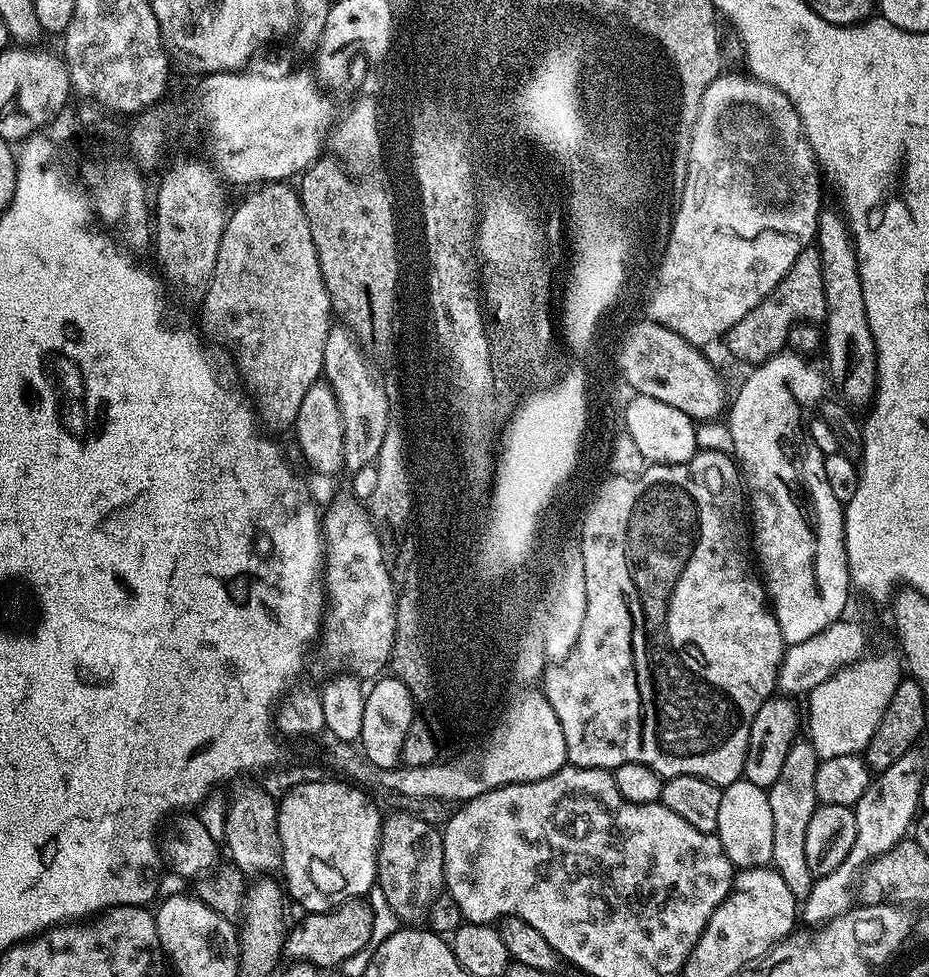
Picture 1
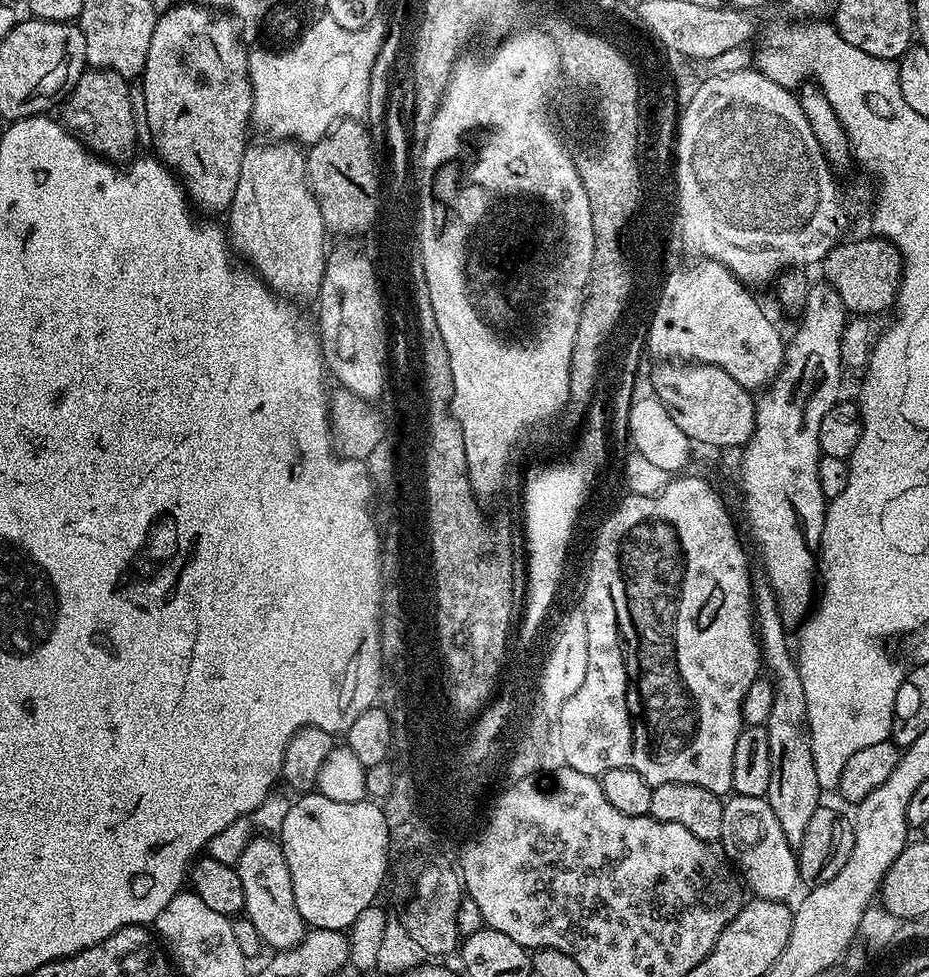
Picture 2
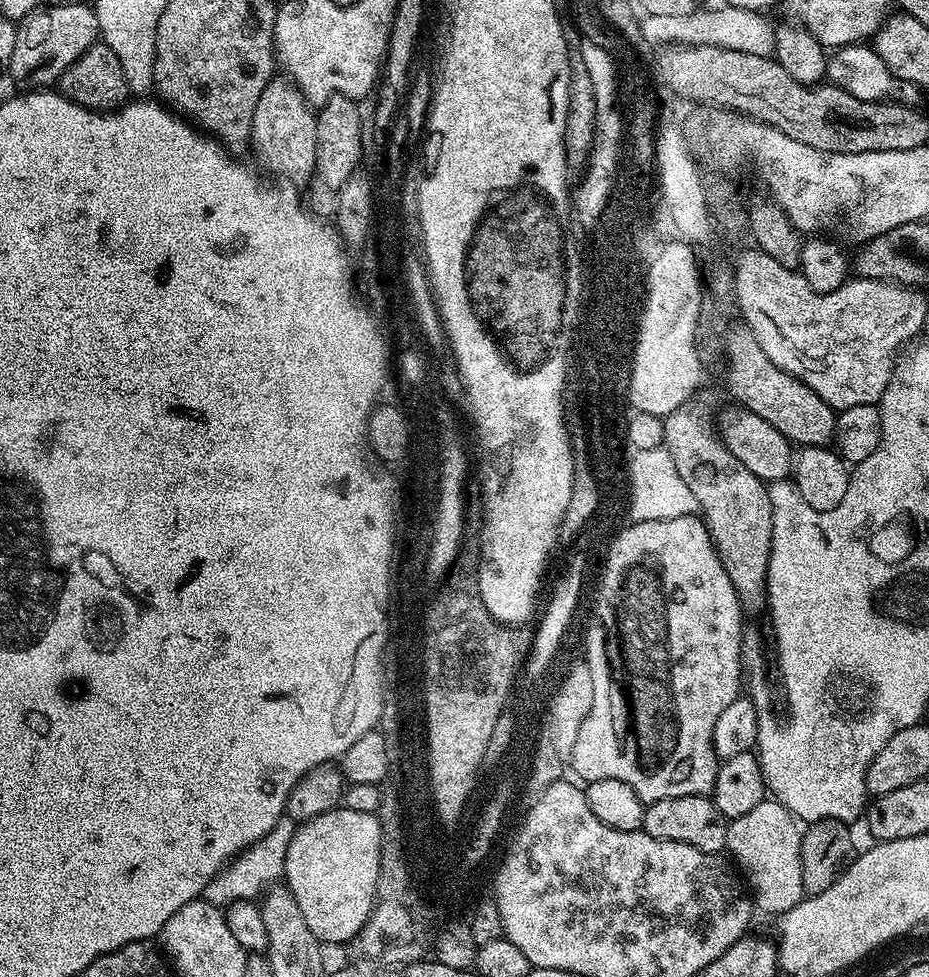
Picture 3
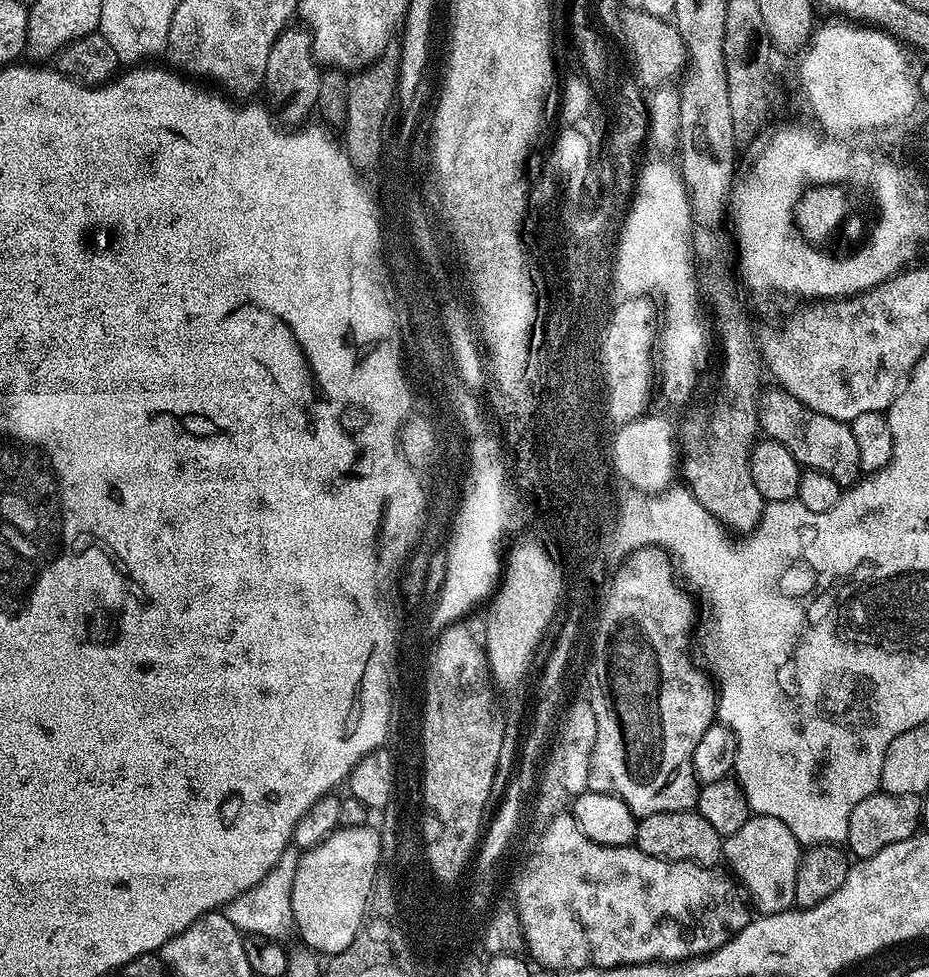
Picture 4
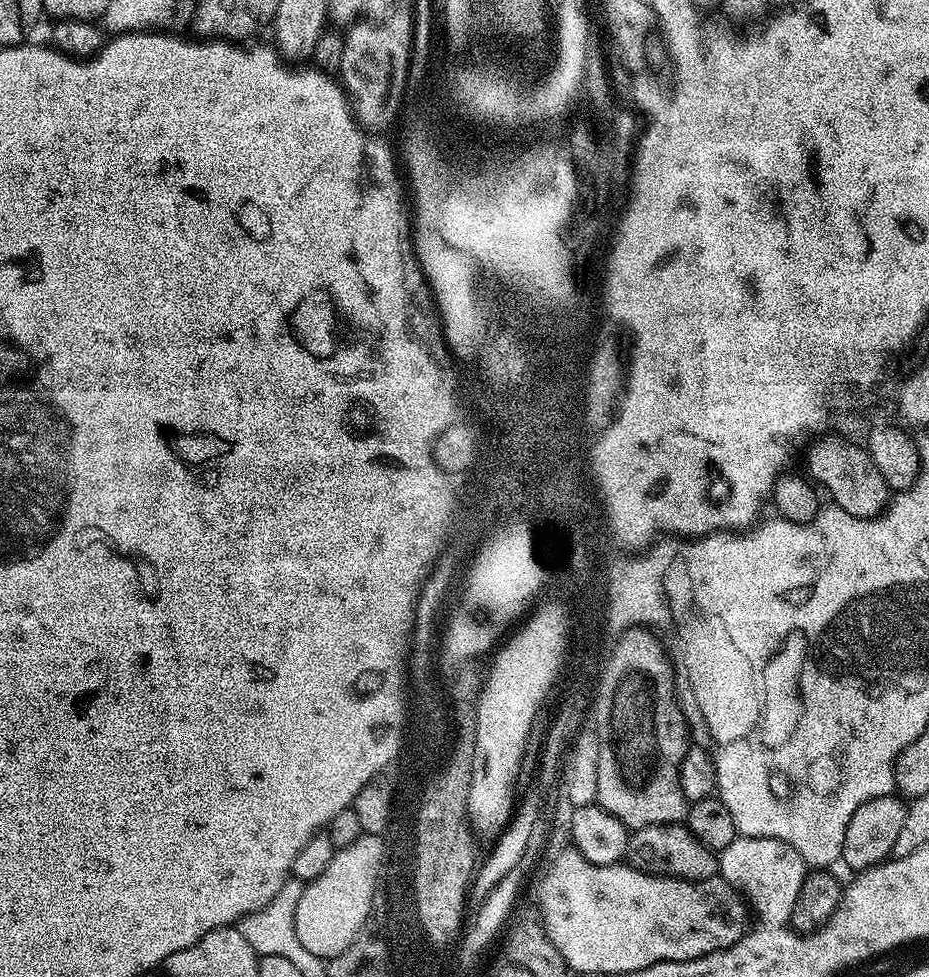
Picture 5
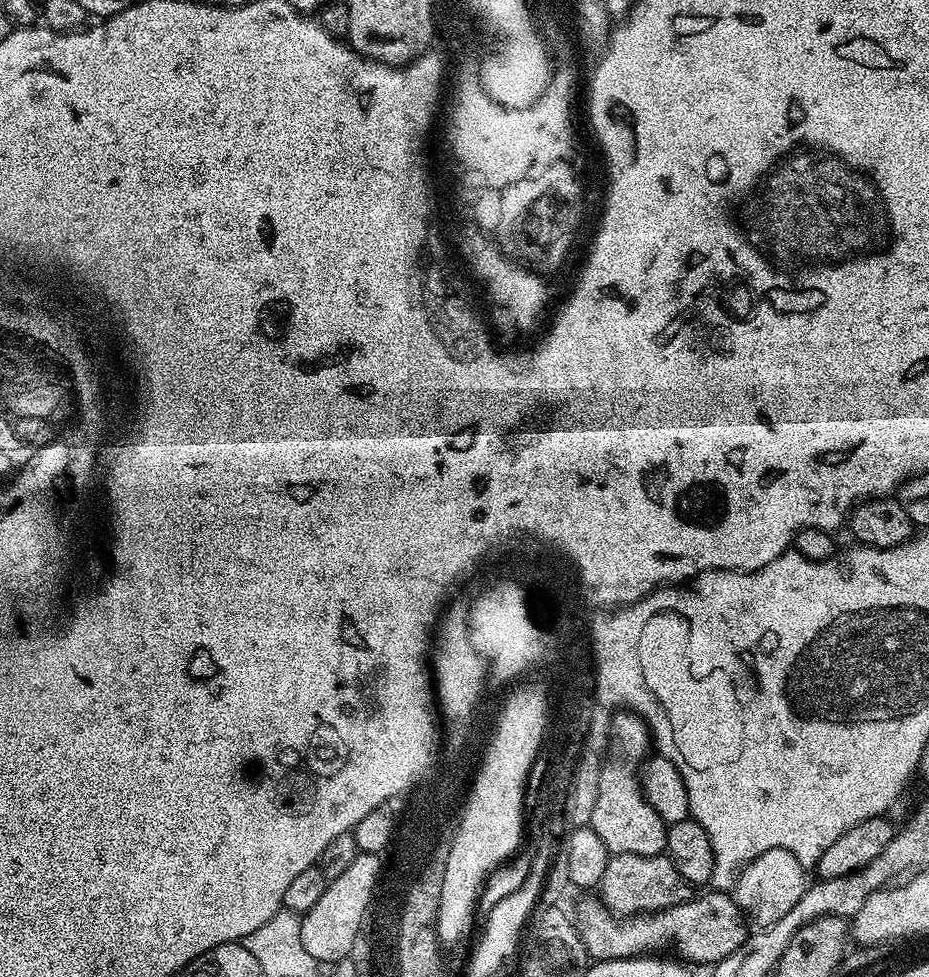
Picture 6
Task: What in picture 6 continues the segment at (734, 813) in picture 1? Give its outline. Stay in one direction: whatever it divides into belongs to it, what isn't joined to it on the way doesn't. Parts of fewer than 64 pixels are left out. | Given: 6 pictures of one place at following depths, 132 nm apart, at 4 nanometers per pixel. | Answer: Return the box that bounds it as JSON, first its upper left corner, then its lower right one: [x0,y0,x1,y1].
[734,848,810,926]

